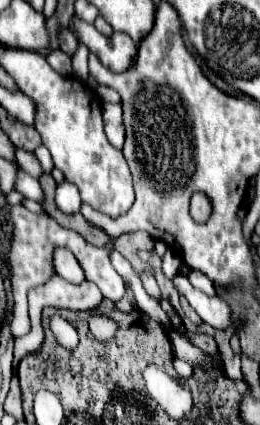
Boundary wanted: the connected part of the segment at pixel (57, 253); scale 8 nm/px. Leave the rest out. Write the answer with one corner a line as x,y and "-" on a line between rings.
56,248
52,254
52,264
56,268
56,274
60,274
64,280
74,284
81,283
85,280
84,272
80,264
76,264
76,258
72,256
72,252
68,252
66,248

